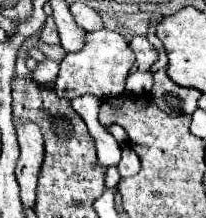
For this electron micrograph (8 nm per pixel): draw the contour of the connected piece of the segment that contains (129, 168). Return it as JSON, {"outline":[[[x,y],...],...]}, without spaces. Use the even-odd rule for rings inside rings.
{"outline":[[[127,145],[123,147],[123,157],[119,161],[119,173],[121,177],[131,177],[131,175],[137,175],[141,169],[141,161],[137,157],[137,153]]]}

